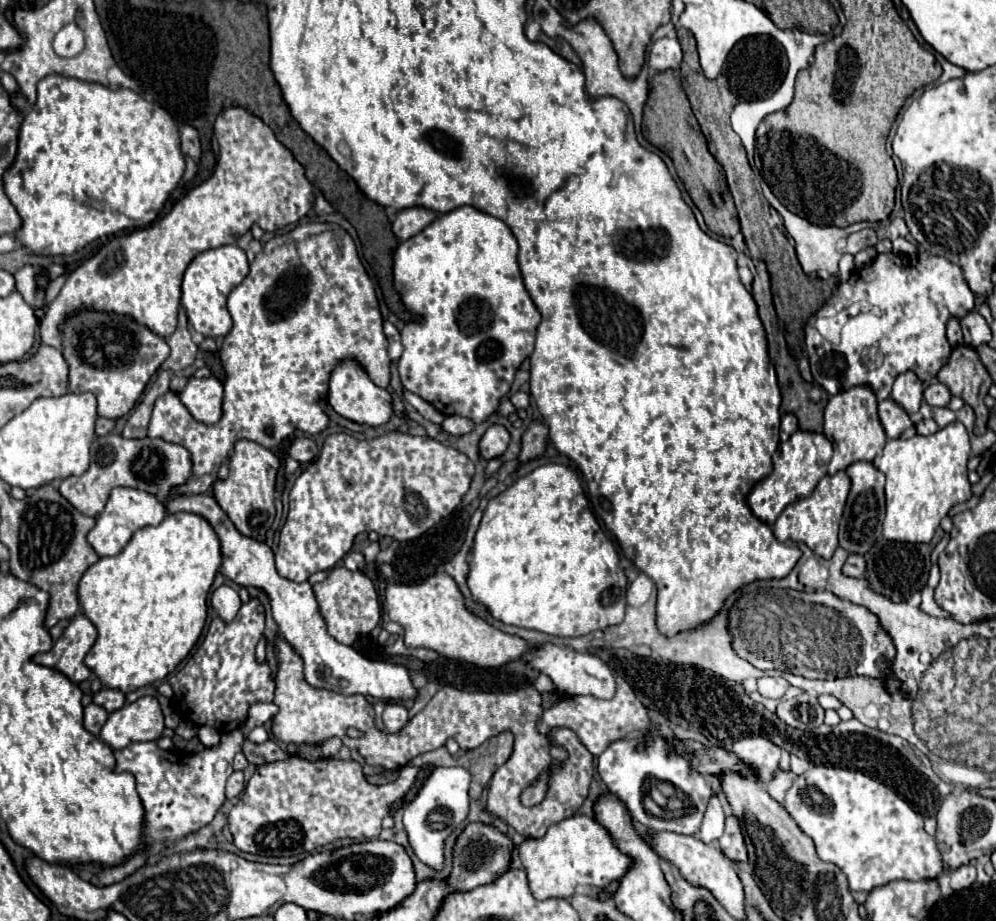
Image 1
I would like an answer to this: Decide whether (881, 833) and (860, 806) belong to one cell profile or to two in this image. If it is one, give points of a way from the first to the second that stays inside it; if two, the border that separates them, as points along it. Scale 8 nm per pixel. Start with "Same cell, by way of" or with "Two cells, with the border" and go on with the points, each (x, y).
Same cell, by way of (860, 824)

